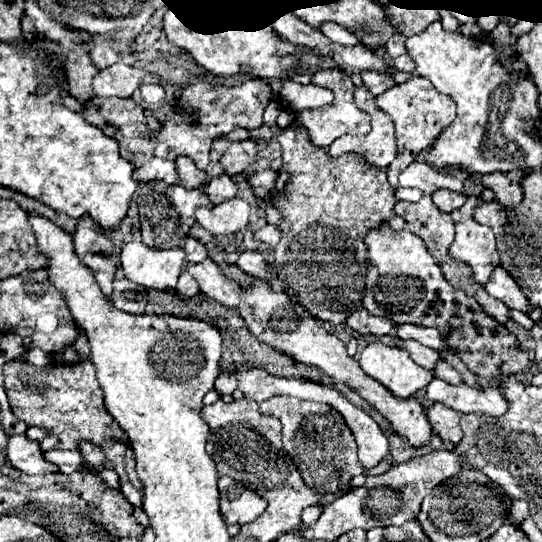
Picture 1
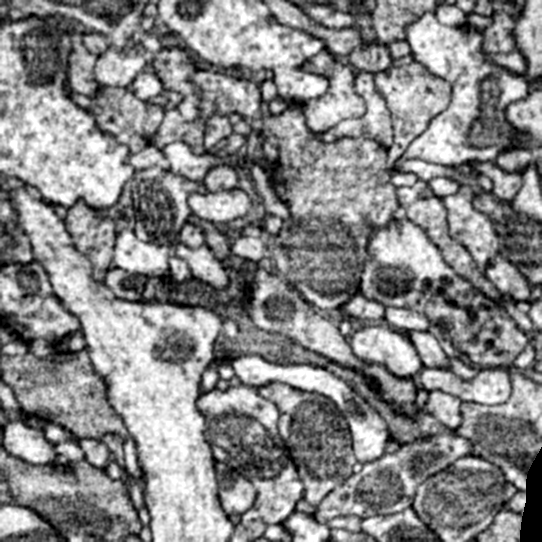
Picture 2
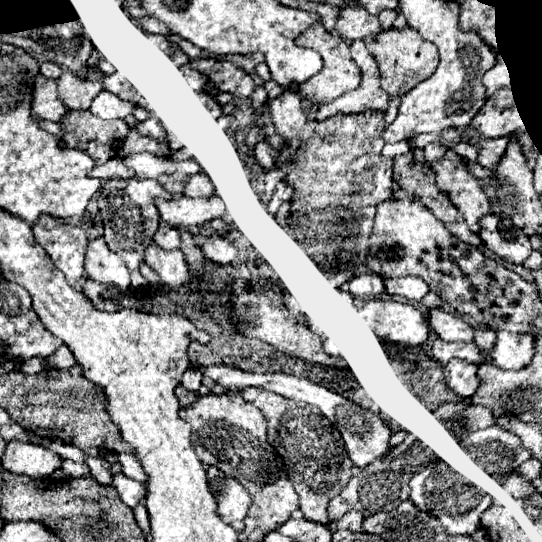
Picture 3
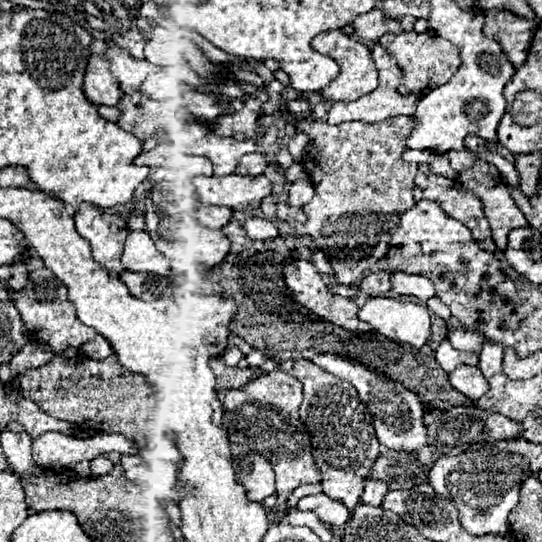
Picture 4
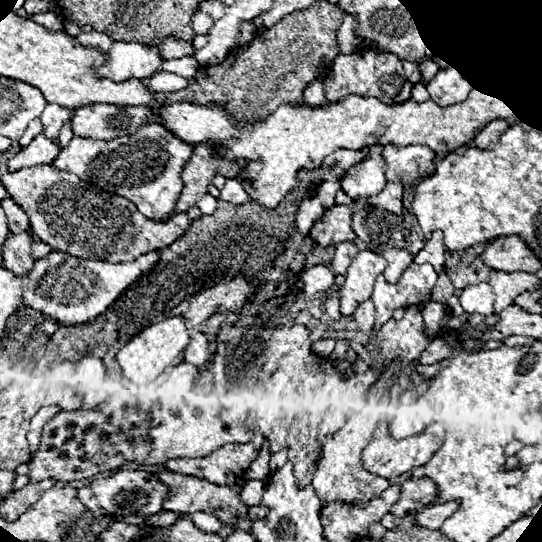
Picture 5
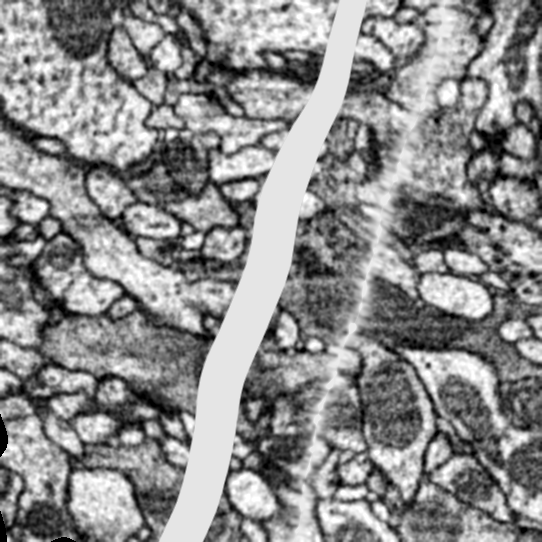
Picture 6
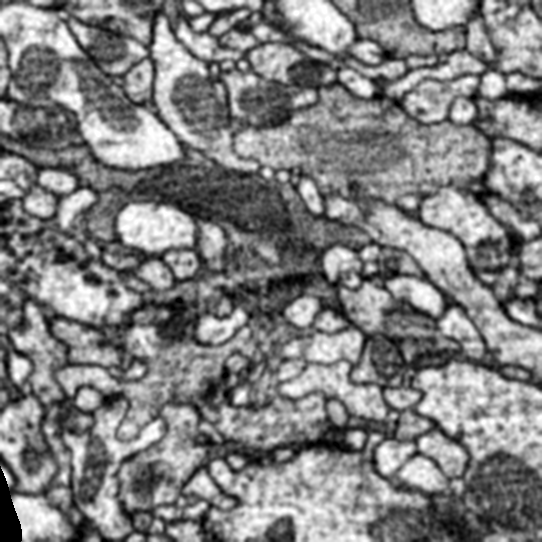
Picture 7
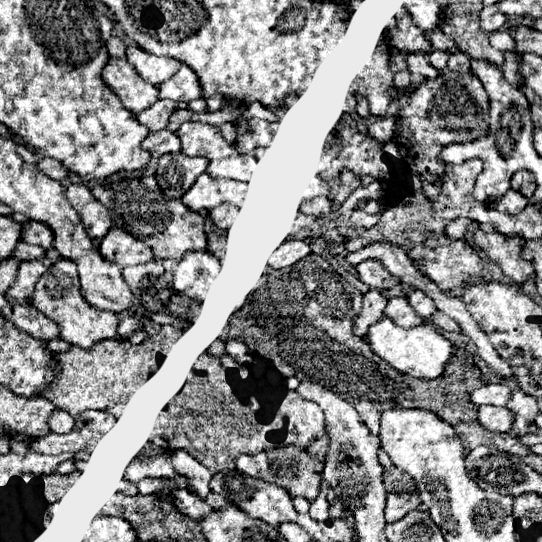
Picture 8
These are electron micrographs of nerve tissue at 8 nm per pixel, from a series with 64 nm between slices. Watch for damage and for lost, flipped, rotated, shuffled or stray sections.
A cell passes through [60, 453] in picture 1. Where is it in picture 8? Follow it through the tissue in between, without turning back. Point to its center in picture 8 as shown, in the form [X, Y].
[129, 488]

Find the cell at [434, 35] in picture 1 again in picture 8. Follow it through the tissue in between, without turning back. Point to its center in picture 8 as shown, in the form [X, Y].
[511, 146]

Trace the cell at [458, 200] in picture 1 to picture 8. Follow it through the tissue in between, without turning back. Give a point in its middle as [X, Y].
[512, 203]

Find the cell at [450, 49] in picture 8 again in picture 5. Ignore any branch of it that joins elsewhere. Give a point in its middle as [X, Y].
[430, 517]

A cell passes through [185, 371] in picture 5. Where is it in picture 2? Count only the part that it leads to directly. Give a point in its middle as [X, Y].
[406, 319]

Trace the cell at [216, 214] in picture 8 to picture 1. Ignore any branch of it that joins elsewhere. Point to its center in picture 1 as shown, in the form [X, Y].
[197, 253]

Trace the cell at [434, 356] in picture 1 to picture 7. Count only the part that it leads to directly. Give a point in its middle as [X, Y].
[37, 201]

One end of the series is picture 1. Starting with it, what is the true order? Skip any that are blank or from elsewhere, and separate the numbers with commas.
1, 2, 3, 4, 5, 6, 7, 8

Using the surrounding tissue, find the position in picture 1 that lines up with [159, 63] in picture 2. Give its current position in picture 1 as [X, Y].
[165, 73]

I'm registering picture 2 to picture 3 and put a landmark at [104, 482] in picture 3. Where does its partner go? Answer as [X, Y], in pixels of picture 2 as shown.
[106, 470]

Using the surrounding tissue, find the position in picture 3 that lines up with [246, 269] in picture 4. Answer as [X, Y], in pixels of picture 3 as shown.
[202, 290]

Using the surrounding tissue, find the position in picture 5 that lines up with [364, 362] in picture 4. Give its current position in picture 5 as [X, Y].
[135, 291]

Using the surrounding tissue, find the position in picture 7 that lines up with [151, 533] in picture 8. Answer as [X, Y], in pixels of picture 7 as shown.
[390, 17]

